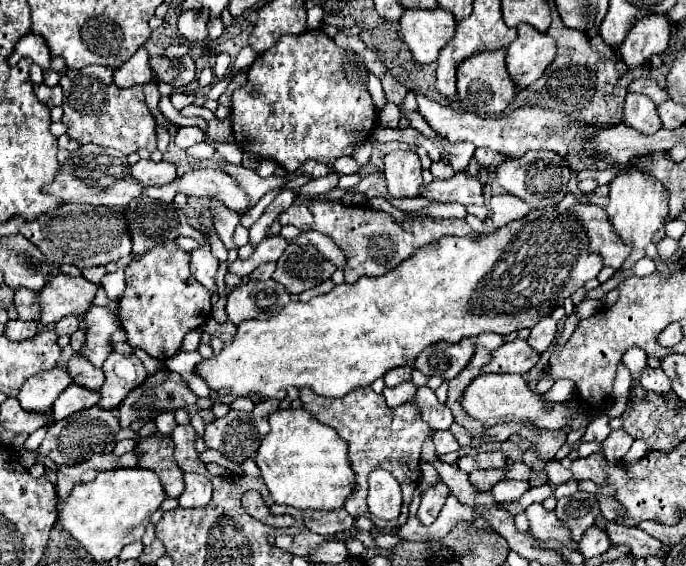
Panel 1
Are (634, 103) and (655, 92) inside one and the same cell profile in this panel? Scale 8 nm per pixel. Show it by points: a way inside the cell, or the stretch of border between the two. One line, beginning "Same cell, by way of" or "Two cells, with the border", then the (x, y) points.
Two cells, with the border (628, 93), (645, 94), (645, 96), (649, 96), (649, 98), (651, 98), (651, 100), (653, 100), (653, 102), (658, 107)

